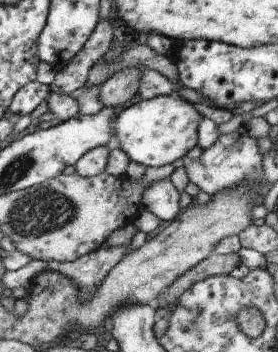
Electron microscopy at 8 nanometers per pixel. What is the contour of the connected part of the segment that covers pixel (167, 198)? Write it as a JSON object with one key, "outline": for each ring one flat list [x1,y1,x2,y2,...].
{"outline":[[171,178,161,180,145,188,144,203,146,210,152,211,163,222,175,220,183,211,179,206,180,193,177,191]]}

